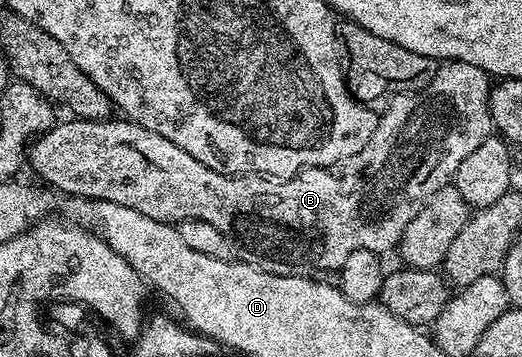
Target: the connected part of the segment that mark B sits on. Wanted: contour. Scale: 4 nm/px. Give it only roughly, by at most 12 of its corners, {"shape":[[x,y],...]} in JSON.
{"shape":[[446,62],[337,166],[217,174],[129,120],[28,150],[47,187],[204,220],[273,274],[385,255],[495,133]]}

